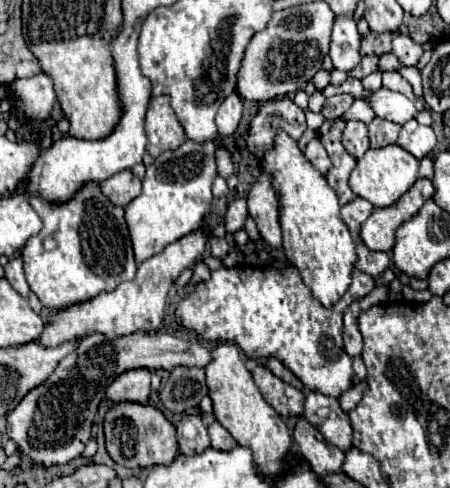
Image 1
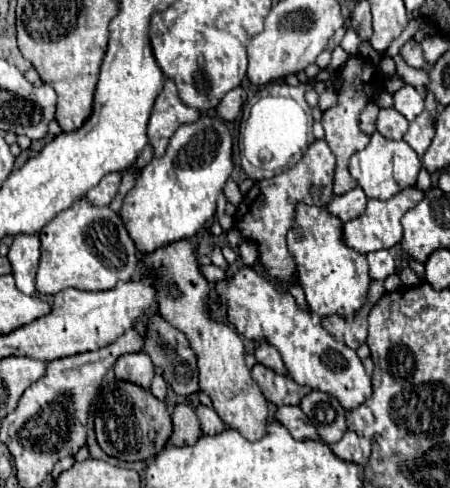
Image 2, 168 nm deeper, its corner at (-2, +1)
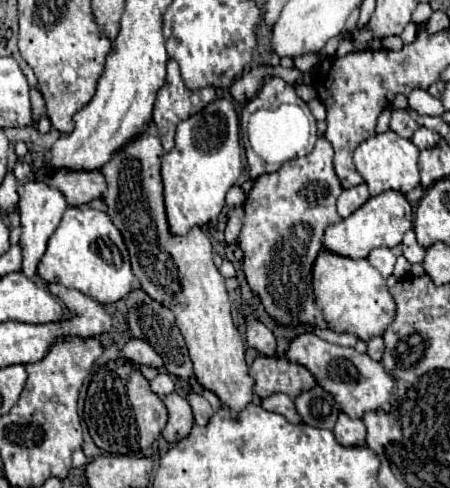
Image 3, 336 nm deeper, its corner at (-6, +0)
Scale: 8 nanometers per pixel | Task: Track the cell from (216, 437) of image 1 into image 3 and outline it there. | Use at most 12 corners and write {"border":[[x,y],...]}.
{"border":[[199,394],[187,396],[195,424],[207,426],[215,410]]}

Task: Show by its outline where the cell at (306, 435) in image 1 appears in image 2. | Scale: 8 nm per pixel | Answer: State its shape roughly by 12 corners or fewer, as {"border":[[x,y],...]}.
{"border":[[293,405],[275,411],[295,439],[319,439],[307,415]]}

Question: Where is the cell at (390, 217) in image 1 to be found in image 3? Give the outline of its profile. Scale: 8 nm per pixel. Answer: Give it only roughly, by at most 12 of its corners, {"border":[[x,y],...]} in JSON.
{"border":[[397,190],[325,230],[327,250],[367,258],[401,244],[413,208]]}

